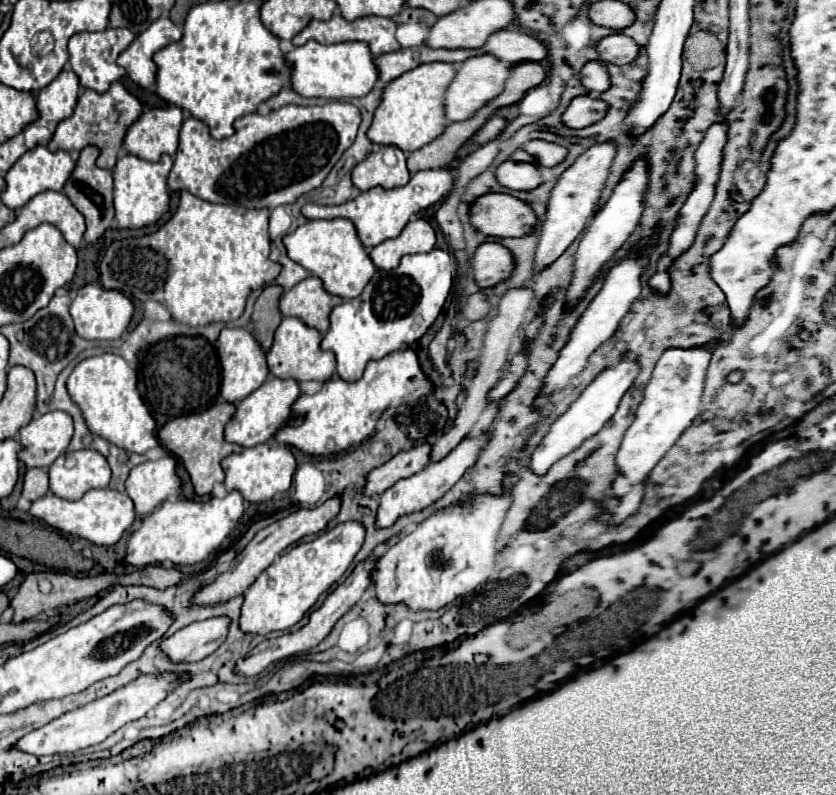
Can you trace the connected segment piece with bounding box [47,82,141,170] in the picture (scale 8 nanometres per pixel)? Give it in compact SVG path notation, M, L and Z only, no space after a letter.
M113 82L111 88L103 94L95 92L95 90L85 90L79 96L77 108L73 112L73 116L69 116L67 120L59 122L51 142L49 142L49 150L83 150L85 146L97 146L101 150L101 168L111 170L117 162L121 144L123 144L123 136L127 132L127 128L141 116L141 104L135 96L131 96L121 82Z

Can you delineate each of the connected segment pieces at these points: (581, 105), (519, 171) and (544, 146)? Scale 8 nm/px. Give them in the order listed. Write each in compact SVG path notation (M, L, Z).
M589 94L585 96L577 96L569 102L567 110L563 112L561 116L561 122L567 126L567 128L585 128L585 126L591 126L593 122L601 120L607 112L607 104L601 100L601 98L593 98Z
M513 160L503 162L497 168L495 176L497 176L497 182L509 190L533 190L543 182L541 170L537 166L513 162Z
M531 140L523 146L523 150L527 154L531 154L537 160L537 164L547 166L547 168L563 162L565 154L567 154L567 150L563 146L553 144L553 142L545 142L545 140Z

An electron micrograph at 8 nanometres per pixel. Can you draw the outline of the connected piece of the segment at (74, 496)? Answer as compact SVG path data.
M77 450L59 456L49 468L49 488L65 500L79 500L93 488L107 488L111 470L95 450Z

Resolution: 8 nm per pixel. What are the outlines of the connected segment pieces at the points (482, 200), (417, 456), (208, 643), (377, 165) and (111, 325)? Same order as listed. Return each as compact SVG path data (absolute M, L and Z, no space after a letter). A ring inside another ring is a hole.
M483 194L469 210L471 224L485 236L519 238L533 232L537 216L529 204L511 194Z
M419 444L413 446L411 450L401 450L397 456L393 456L389 462L385 462L383 466L375 468L369 476L367 476L367 486L365 486L365 494L381 494L387 488L391 488L395 482L409 478L411 474L423 470L429 462L431 462L431 444Z
M217 616L203 622L195 622L171 638L161 640L161 650L173 662L197 662L213 654L229 634L231 618Z
M383 150L371 152L351 172L355 188L371 190L371 188L381 186L383 190L391 190L391 188L405 186L411 178L409 170L407 170L407 164L405 164L405 154L401 150L397 150L395 156L397 156L397 164L391 168L383 162Z
M95 282L95 284L83 286L77 292L75 300L71 302L71 316L73 316L73 322L75 322L75 332L81 338L87 338L87 340L115 340L127 330L127 326L131 322L131 316L133 316L133 304L121 292L105 290L99 282Z

